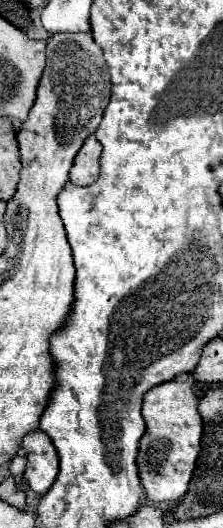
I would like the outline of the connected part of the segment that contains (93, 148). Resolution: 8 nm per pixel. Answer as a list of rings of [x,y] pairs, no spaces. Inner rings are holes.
[[[89,136],[75,158],[69,180],[75,186],[93,184],[99,178],[99,156],[101,156],[101,144],[97,142],[95,136]]]

